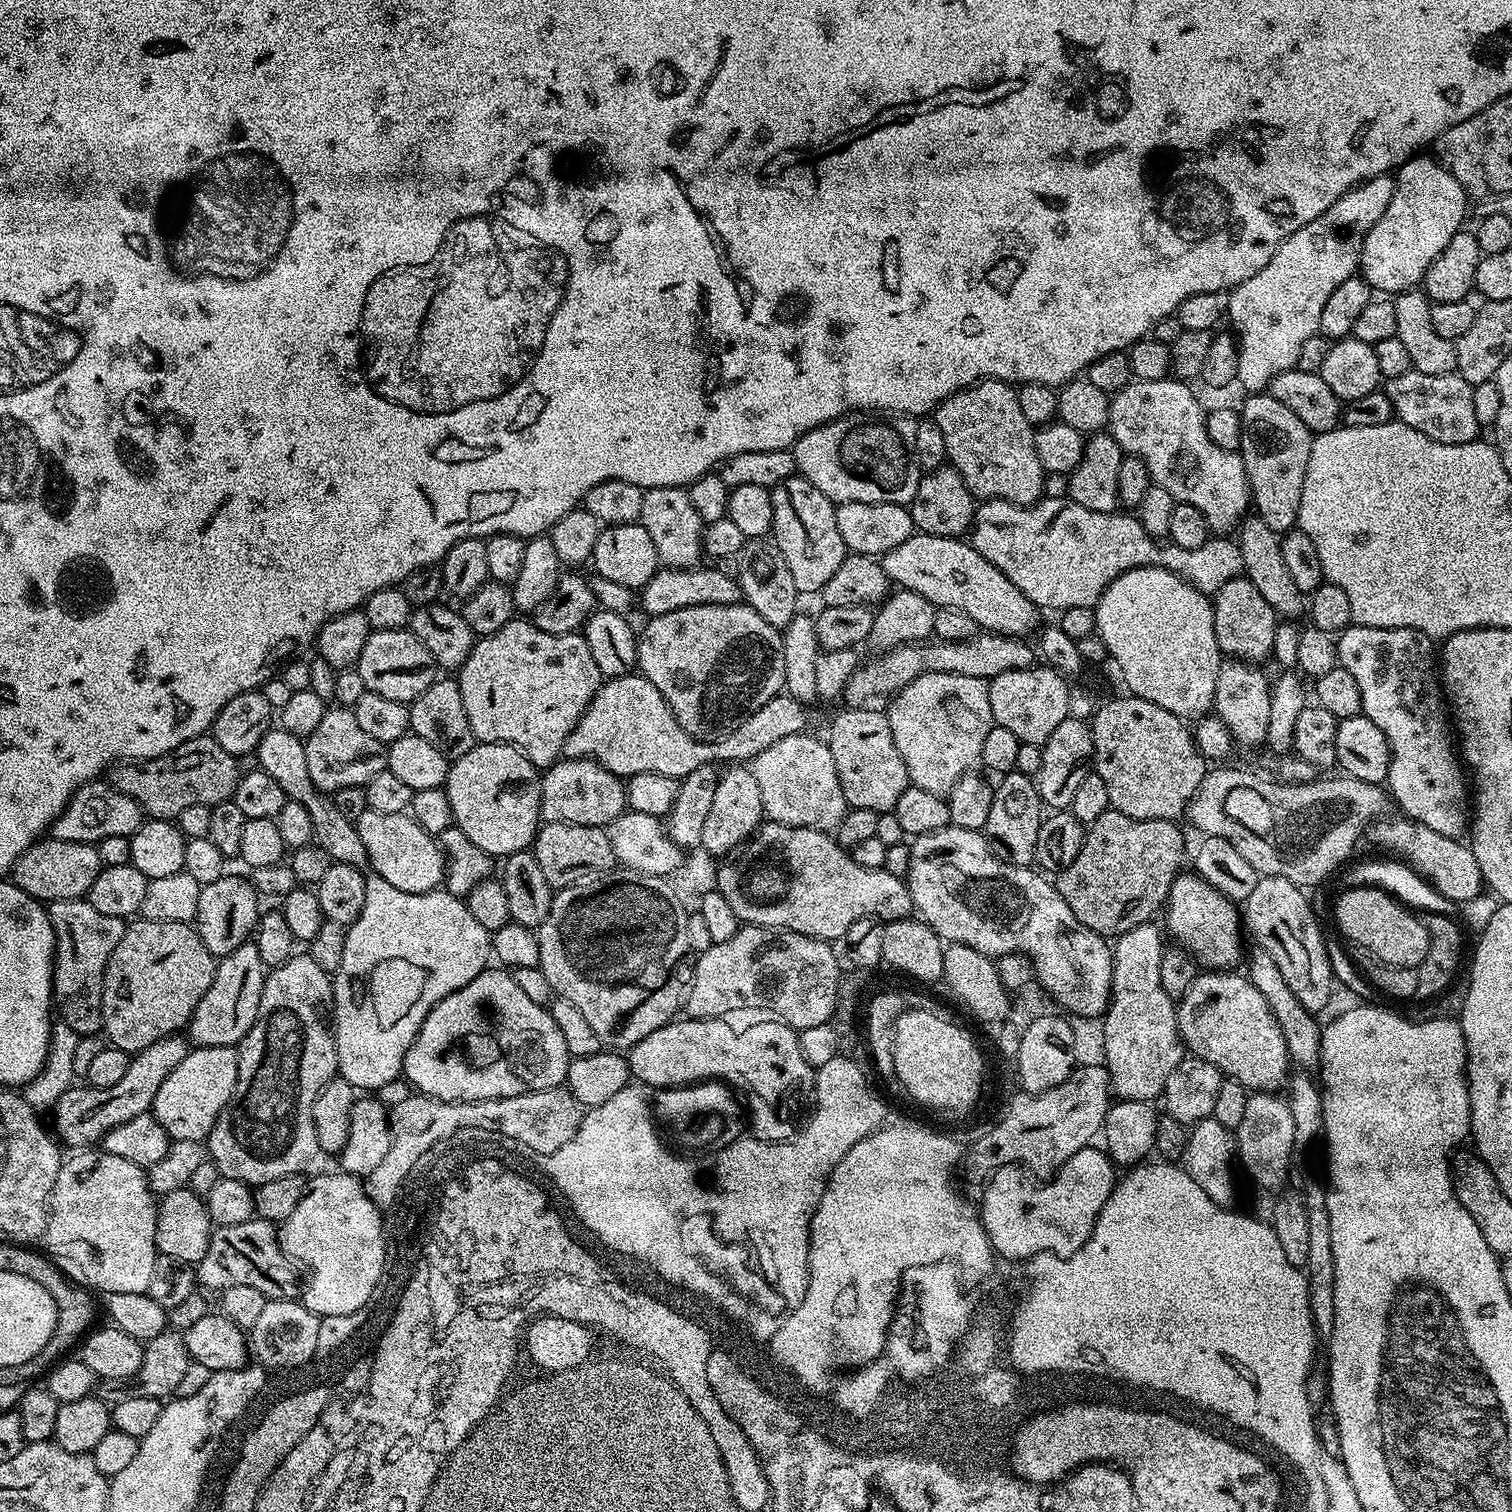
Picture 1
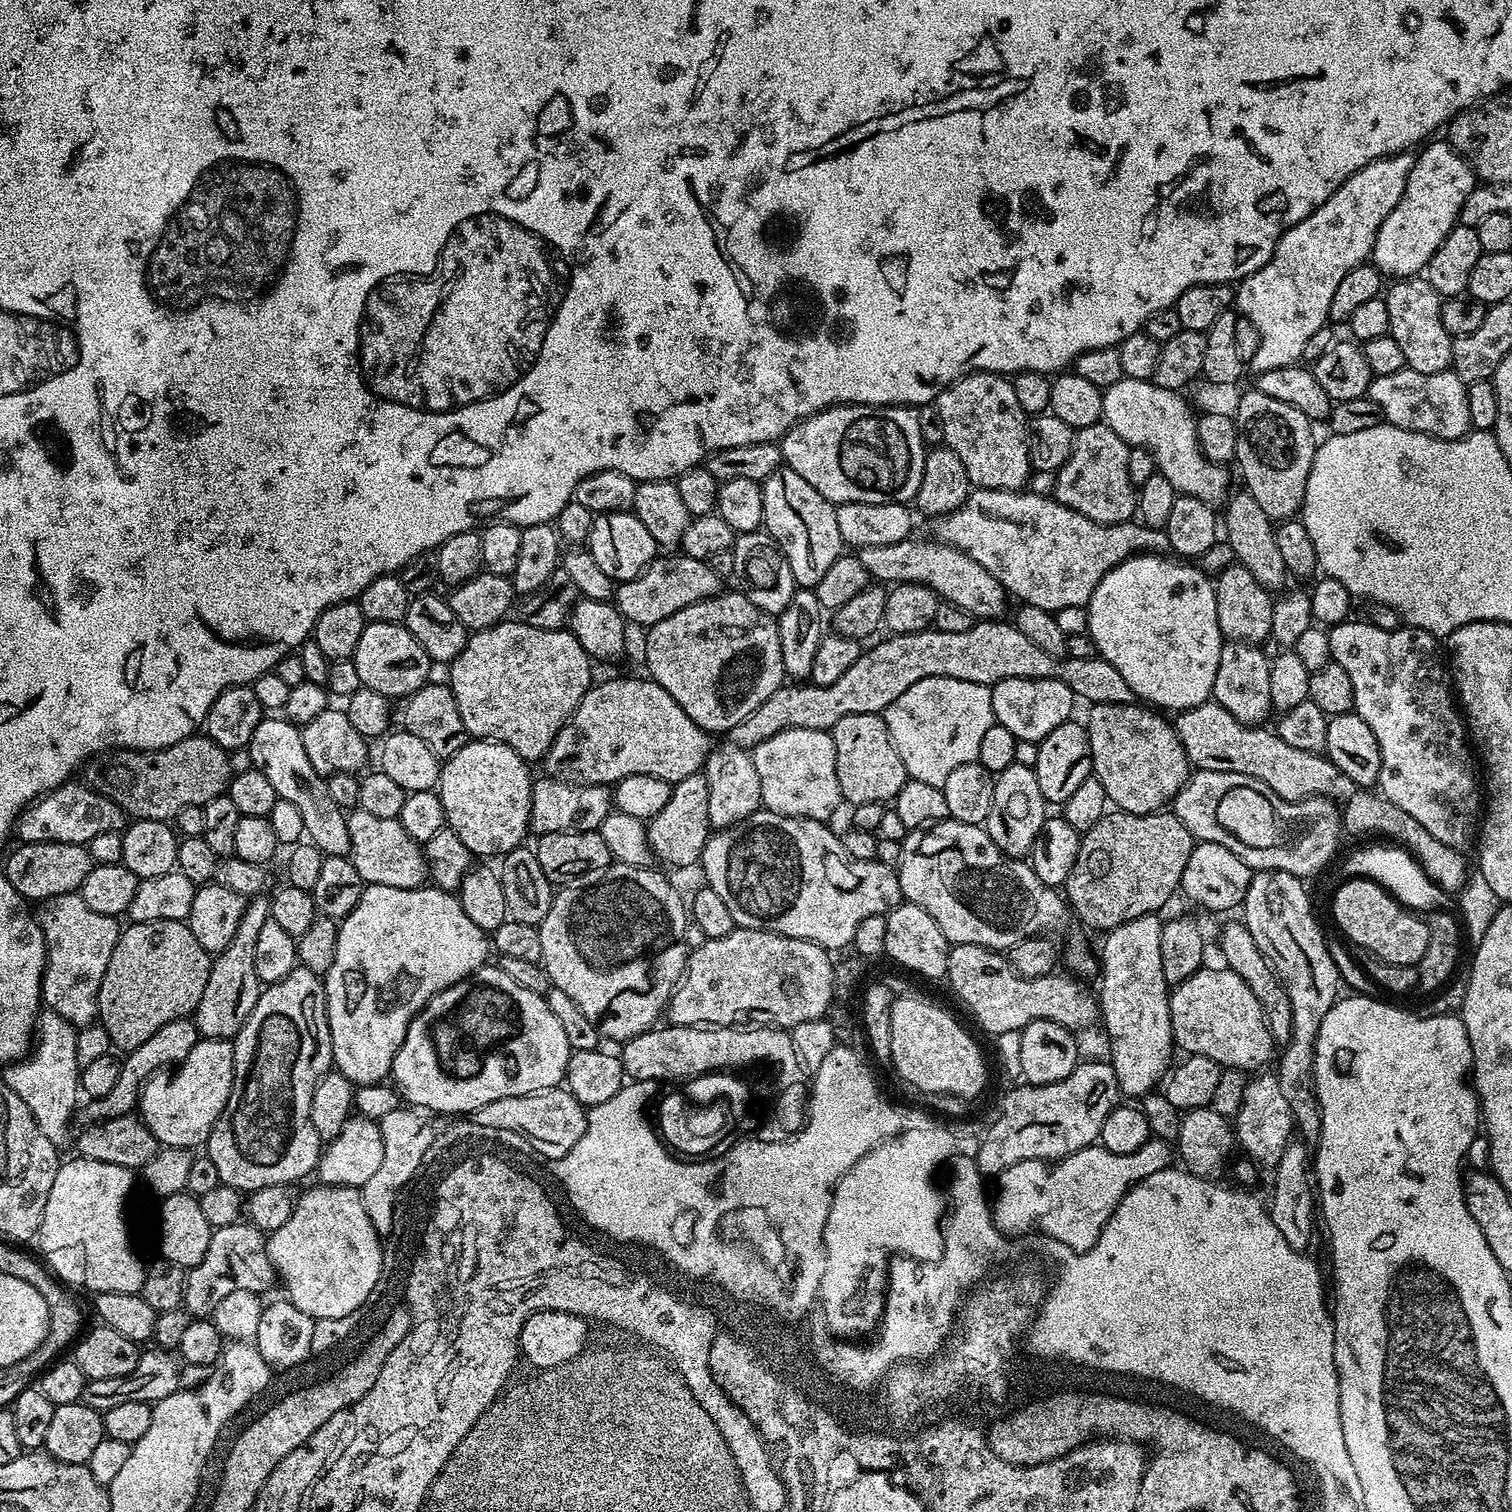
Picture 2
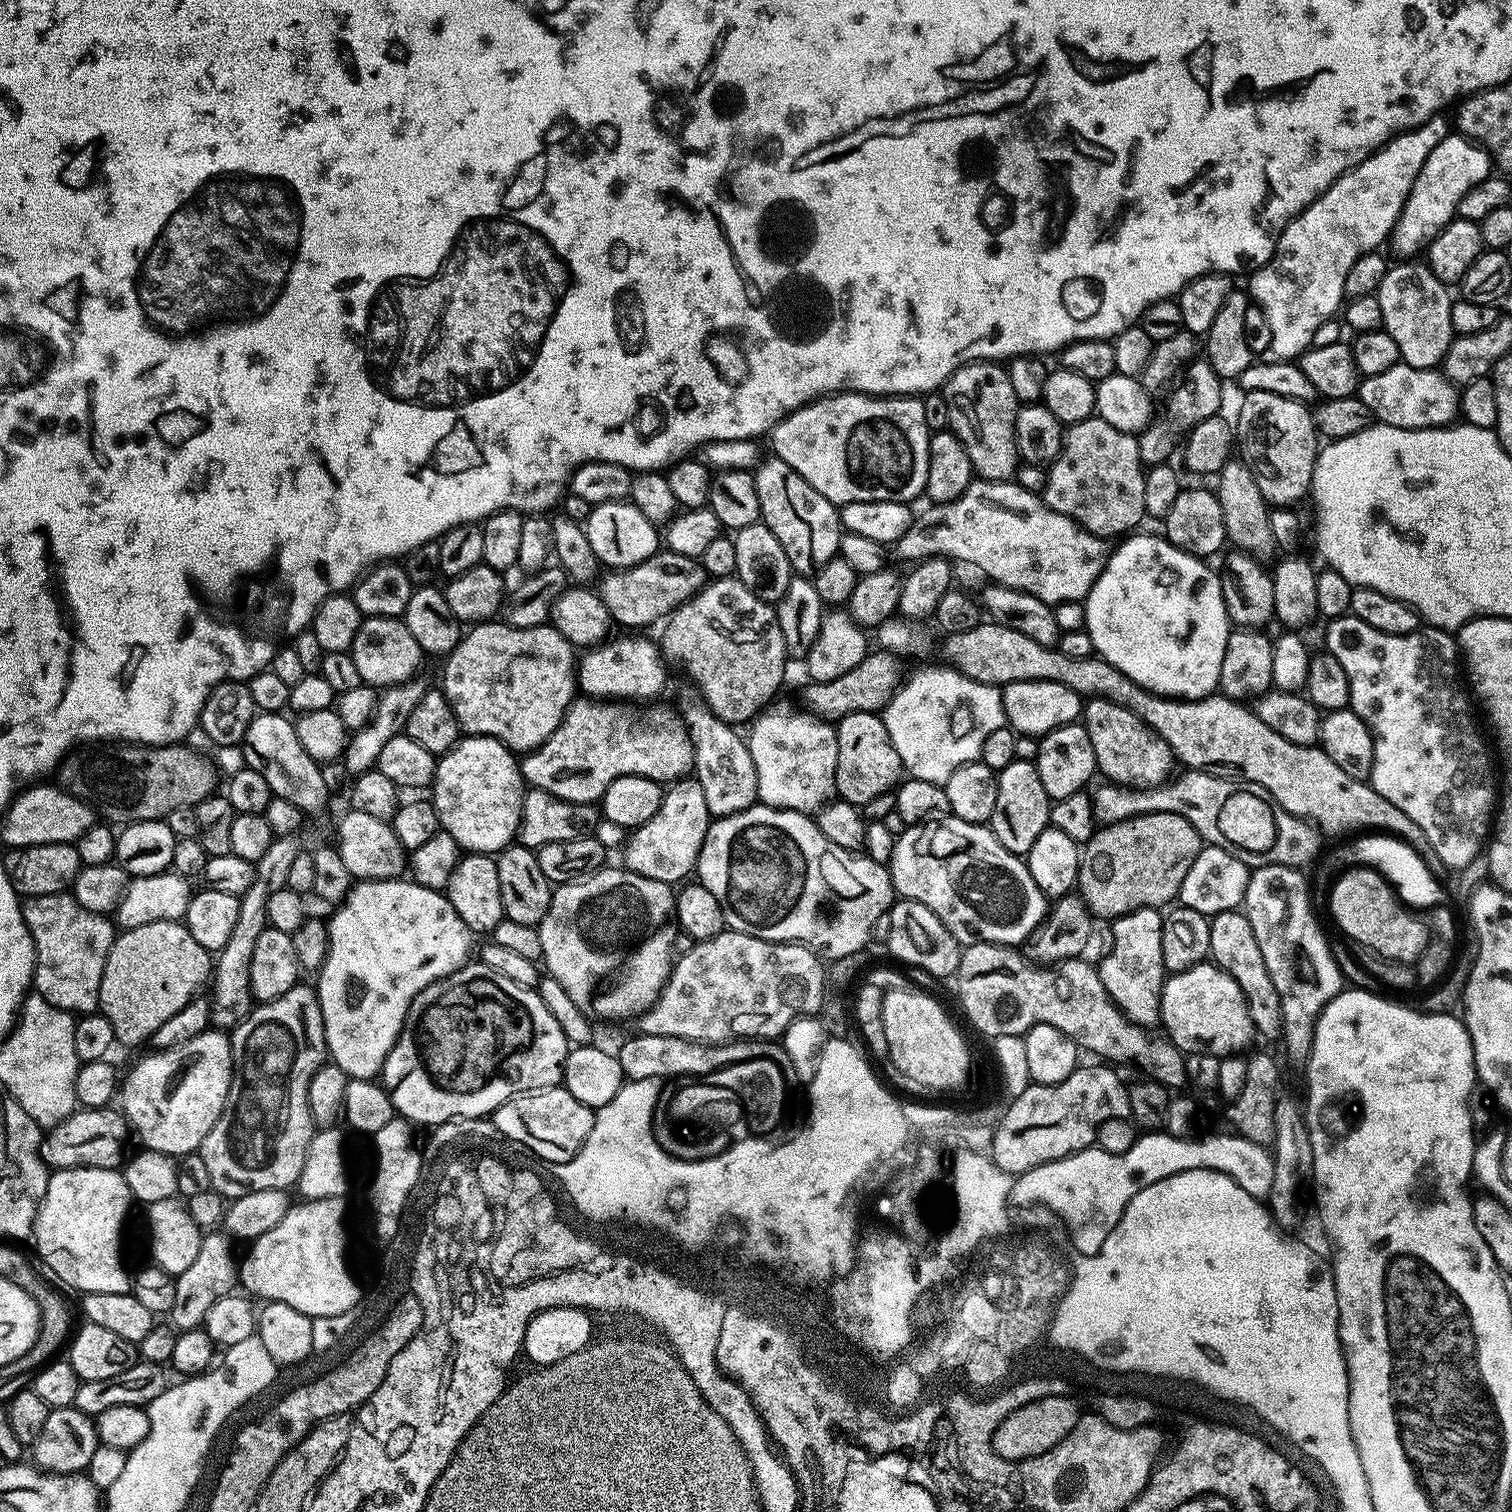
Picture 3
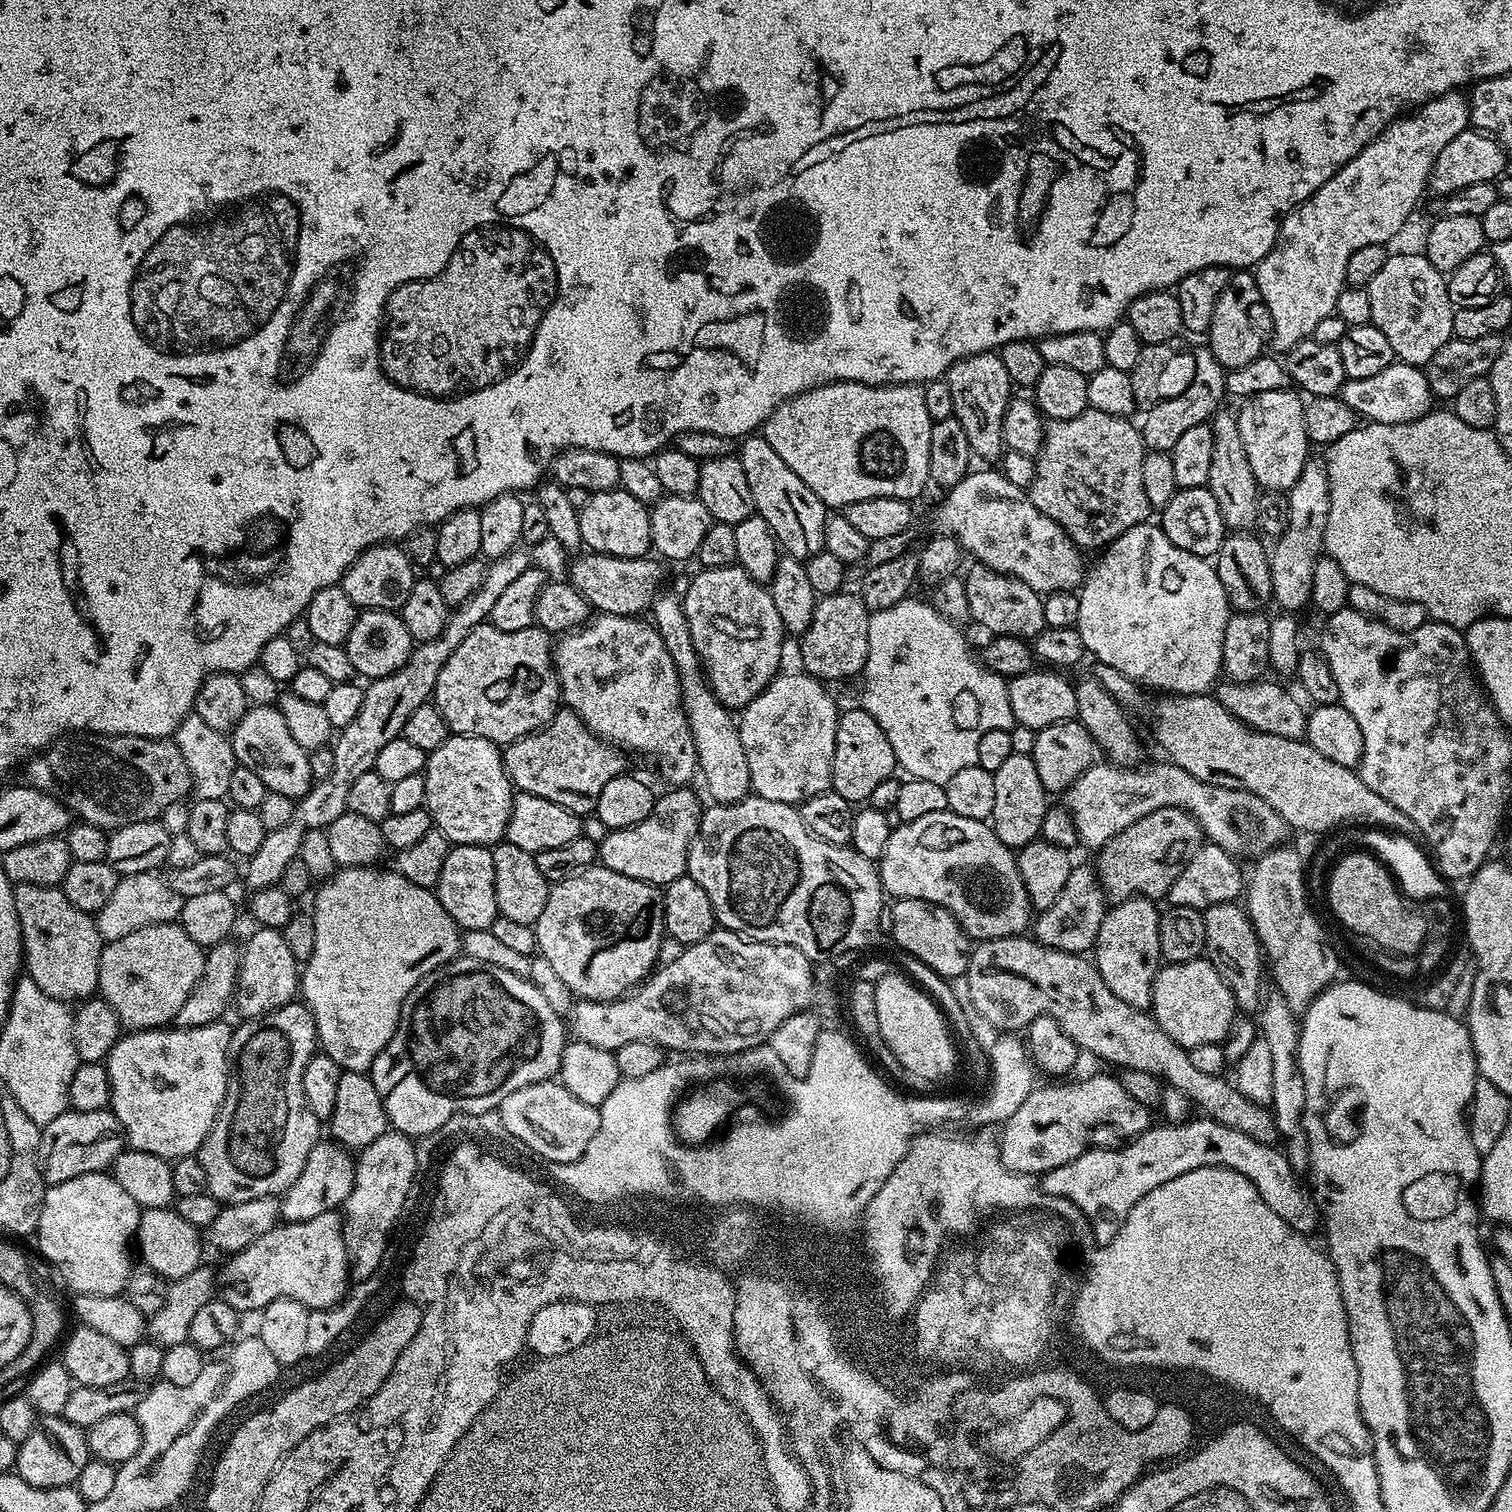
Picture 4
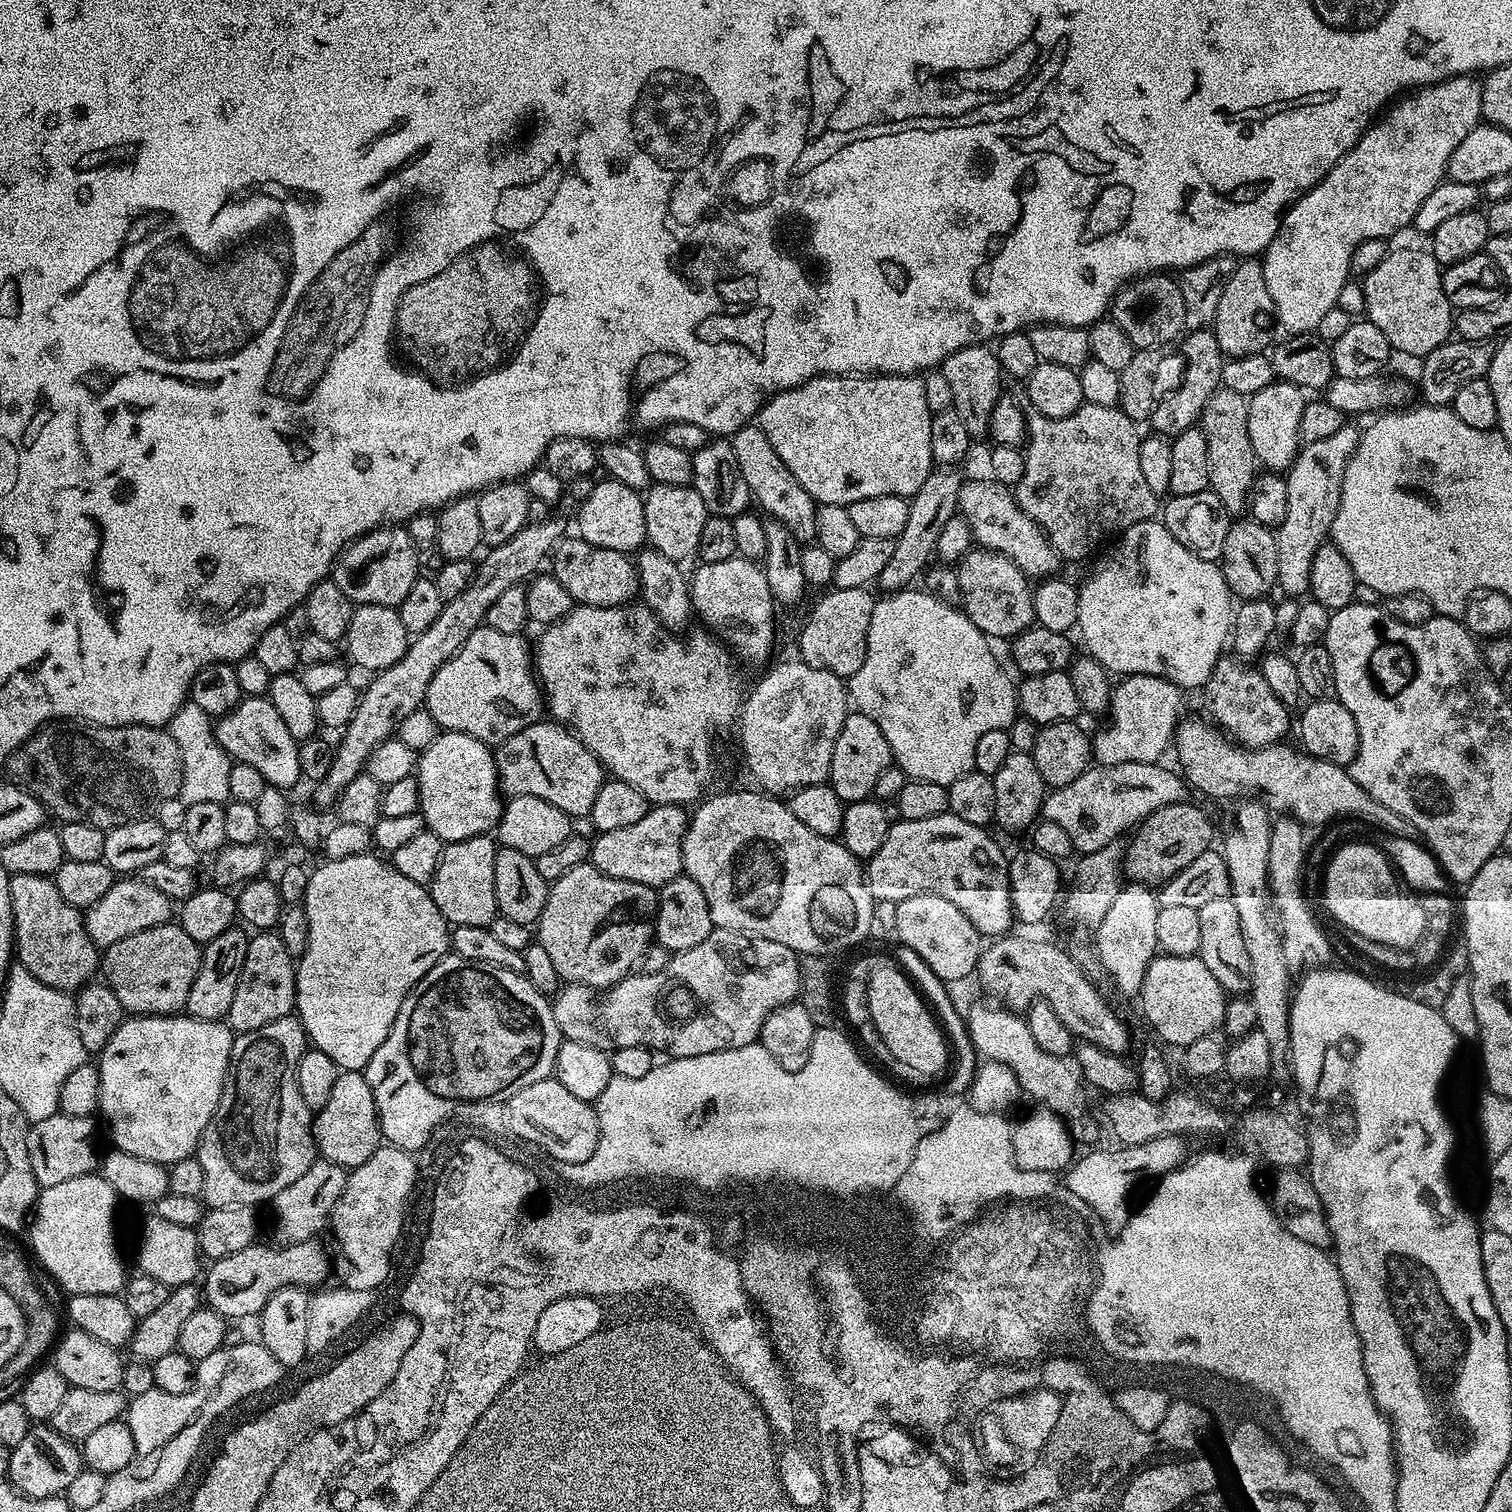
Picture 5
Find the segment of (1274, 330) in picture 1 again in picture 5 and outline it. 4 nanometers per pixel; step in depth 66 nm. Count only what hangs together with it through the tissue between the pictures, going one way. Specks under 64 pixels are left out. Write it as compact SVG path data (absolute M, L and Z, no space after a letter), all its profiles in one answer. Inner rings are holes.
M1475 75L1452 76L1436 84L1425 84L1397 99L1383 113L1384 121L1381 124L1373 123L1352 151L1347 152L1318 184L1284 213L1278 234L1262 253L1262 263L1266 286L1272 295L1274 316L1280 319L1285 333L1315 333L1322 317L1336 307L1338 293L1350 279L1350 254L1354 254L1356 247L1367 240L1392 238L1395 232L1402 231L1407 224L1409 227L1415 221L1418 206L1422 206L1430 190L1434 190L1445 179L1450 154L1454 154L1458 142L1462 142L1462 138L1466 138L1466 134L1470 134L1470 130L1481 123L1480 86L1481 81Z

